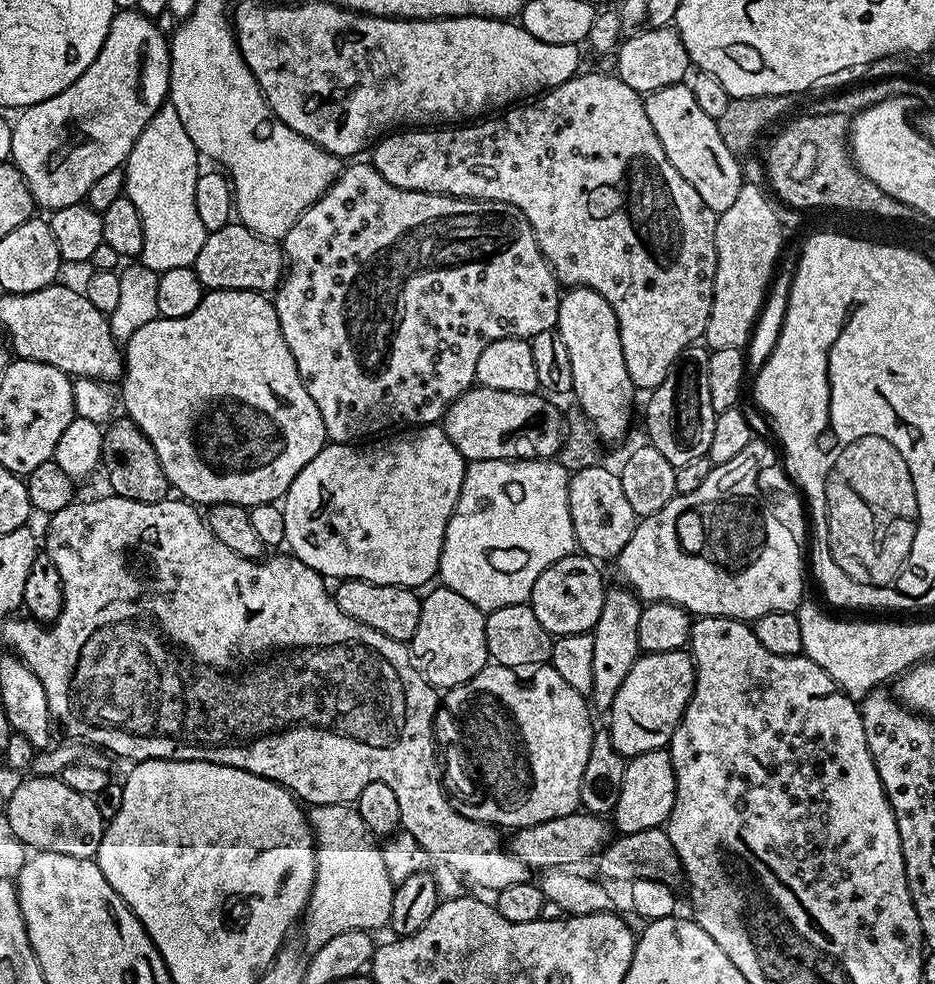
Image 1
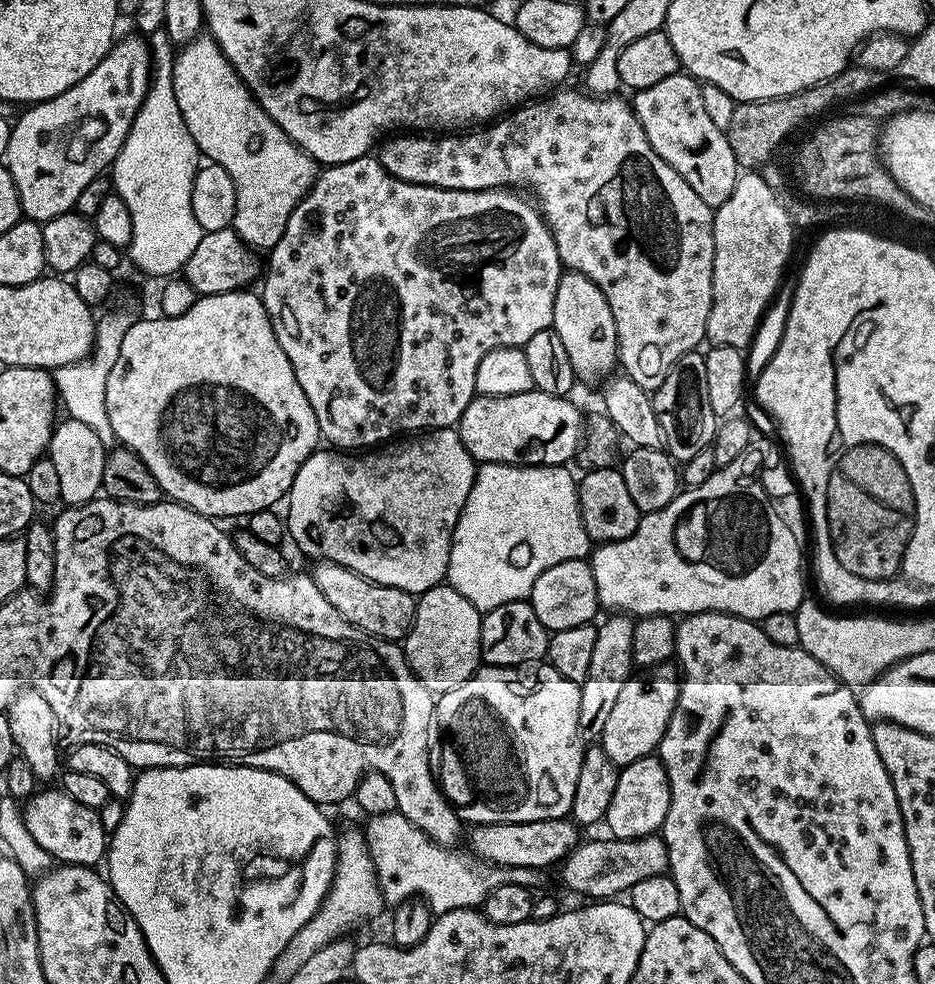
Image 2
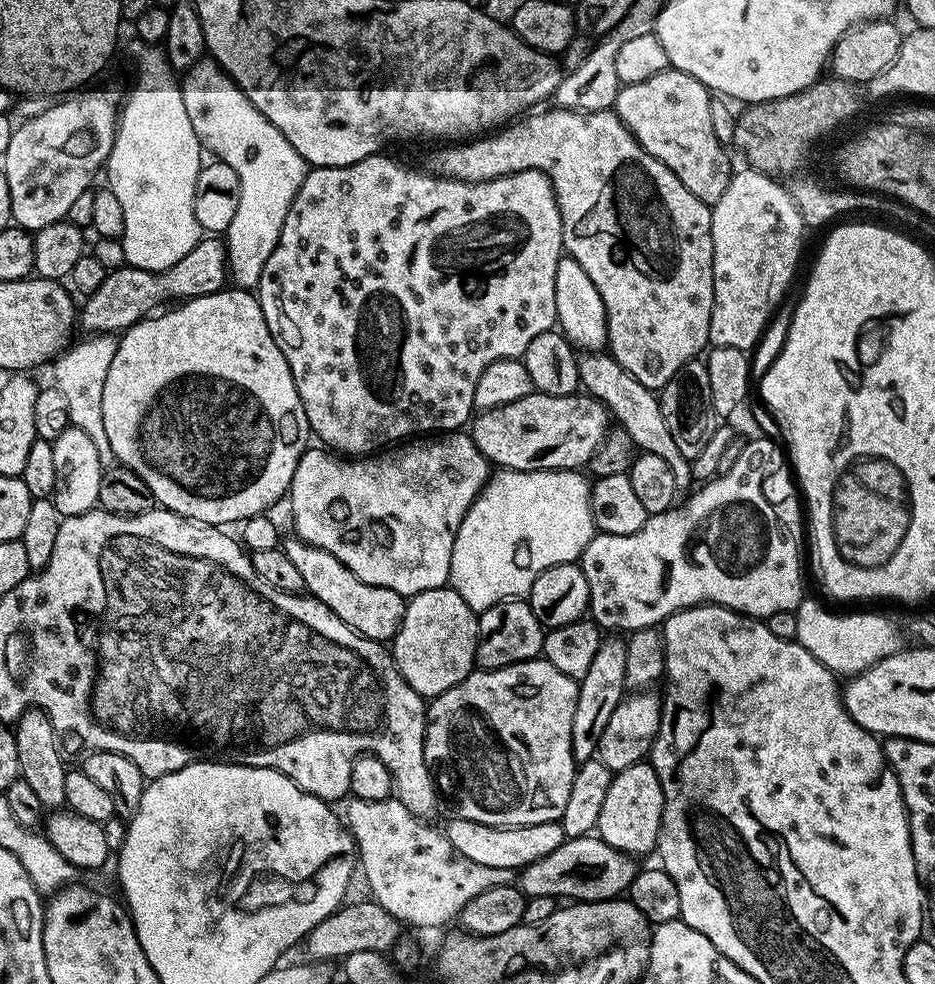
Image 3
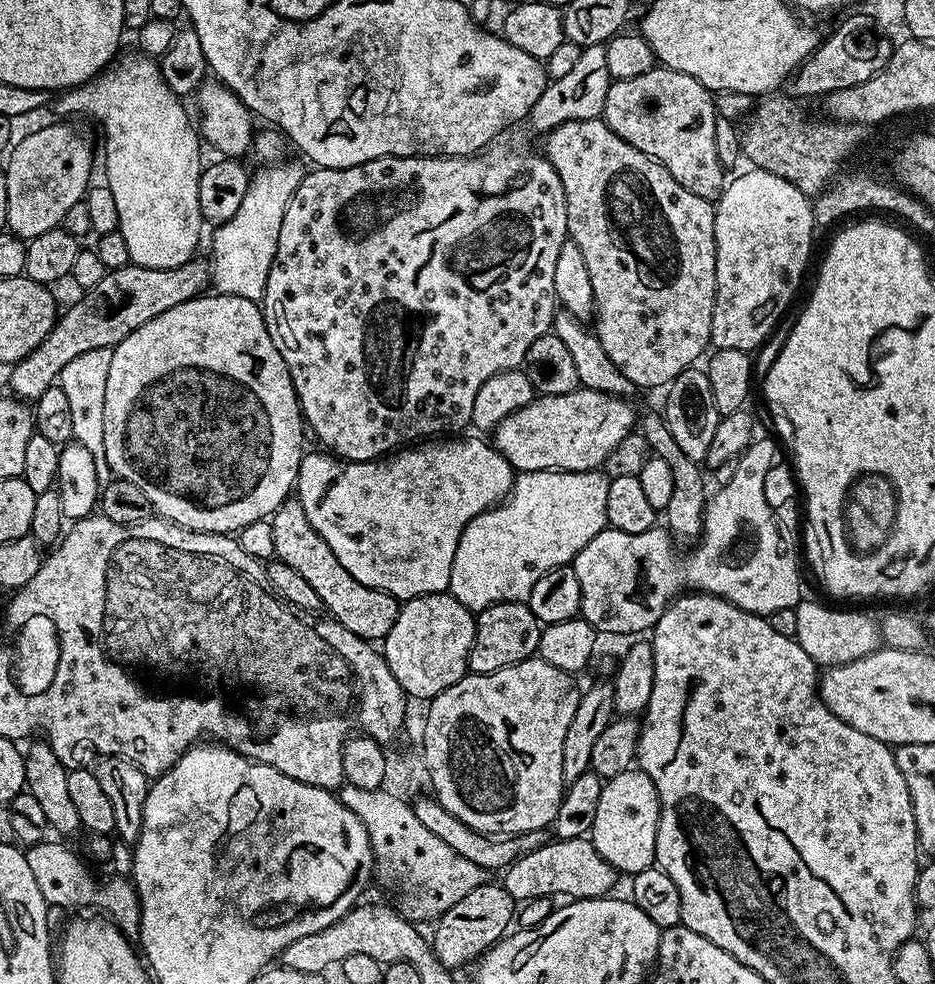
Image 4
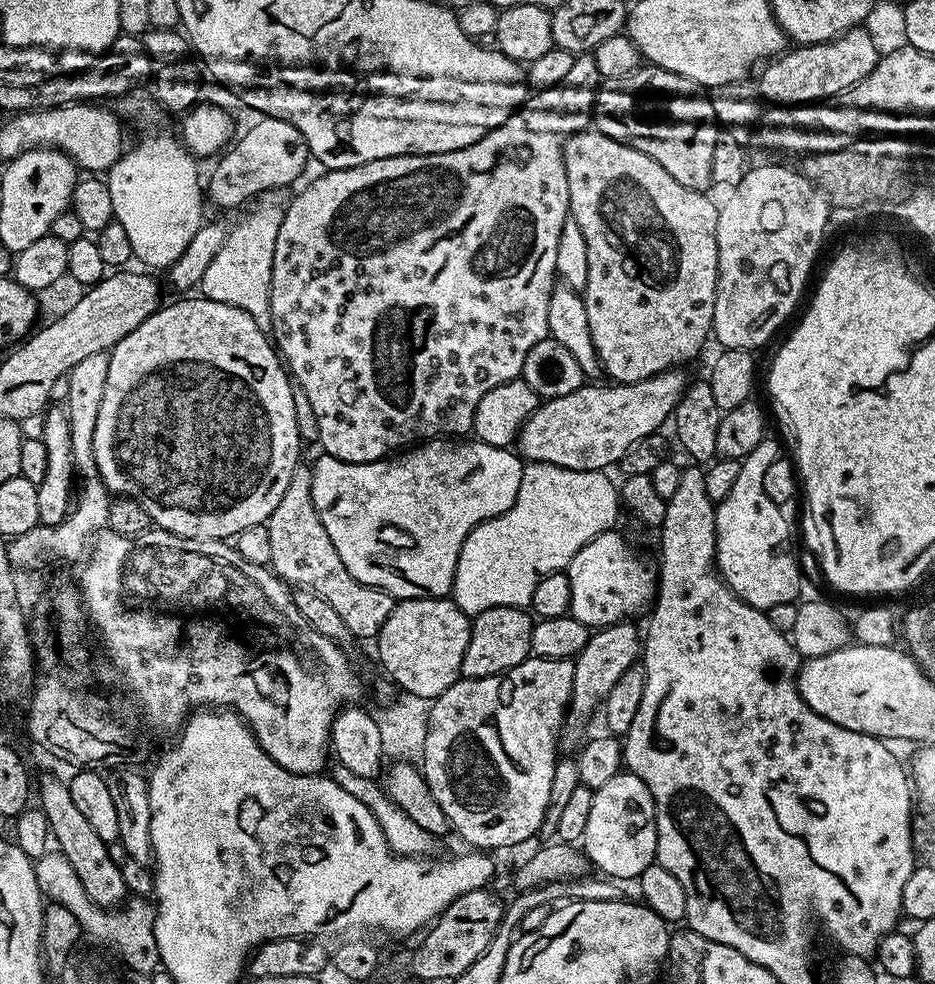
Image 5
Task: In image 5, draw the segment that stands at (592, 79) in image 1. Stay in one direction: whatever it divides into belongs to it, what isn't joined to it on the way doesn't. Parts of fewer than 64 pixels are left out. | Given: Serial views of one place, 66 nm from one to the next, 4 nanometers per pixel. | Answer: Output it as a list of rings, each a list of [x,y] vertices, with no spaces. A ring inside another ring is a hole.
[[[585,130],[576,132],[564,141],[564,165],[566,166],[566,182],[570,186],[570,202],[568,203],[568,211],[571,219],[578,222],[578,226],[582,230],[582,238],[586,238],[586,258],[590,258],[590,274],[586,274],[586,286],[582,289],[582,297],[585,302],[586,318],[590,322],[590,338],[594,338],[594,350],[600,359],[600,367],[603,375],[609,381],[617,384],[633,384],[639,380],[648,380],[654,374],[666,372],[675,369],[677,366],[684,366],[687,360],[692,360],[700,352],[700,347],[712,336],[712,319],[714,318],[714,298],[716,297],[716,275],[718,274],[718,214],[720,213],[717,201],[711,200],[711,195],[695,192],[686,186],[682,186],[682,182],[677,182],[675,178],[670,178],[670,174],[666,174],[666,170],[662,170],[662,166],[658,166],[658,162],[654,162],[654,158],[650,158],[646,154],[642,154],[638,150],[634,150],[630,146],[626,146],[622,142],[618,142],[614,138],[610,138],[606,134],[595,130]]]

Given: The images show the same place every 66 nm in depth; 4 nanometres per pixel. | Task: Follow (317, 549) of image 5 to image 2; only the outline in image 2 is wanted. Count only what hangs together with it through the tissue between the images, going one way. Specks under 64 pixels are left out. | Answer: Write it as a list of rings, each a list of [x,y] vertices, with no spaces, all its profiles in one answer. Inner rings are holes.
[[[322,560],[311,565],[310,575],[314,586],[322,590],[322,598],[346,618],[358,630],[362,630],[371,636],[377,636],[383,640],[393,642],[403,641],[408,635],[414,622],[417,597],[406,590],[398,590],[394,586],[376,584],[365,576],[359,576],[354,570],[350,570],[341,564],[332,564],[329,560]]]

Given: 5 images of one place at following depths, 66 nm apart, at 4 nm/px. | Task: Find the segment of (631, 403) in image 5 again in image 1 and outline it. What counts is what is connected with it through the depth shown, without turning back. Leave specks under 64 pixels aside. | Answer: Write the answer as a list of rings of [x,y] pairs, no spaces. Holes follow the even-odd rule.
[[[473,386],[463,392],[444,413],[442,427],[444,433],[454,442],[454,446],[464,456],[465,461],[473,460],[547,460],[559,453],[560,445],[566,439],[566,420],[551,404],[551,399],[536,392],[511,392]]]

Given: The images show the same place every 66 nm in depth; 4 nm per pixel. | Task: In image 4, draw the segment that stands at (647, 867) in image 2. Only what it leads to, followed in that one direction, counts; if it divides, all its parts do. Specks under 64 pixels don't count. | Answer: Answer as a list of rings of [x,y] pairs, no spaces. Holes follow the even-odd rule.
[[[553,839],[542,847],[525,852],[509,864],[504,872],[502,885],[517,903],[524,904],[538,897],[559,898],[564,895],[572,900],[590,900],[609,895],[618,879],[618,873],[600,854],[591,839]]]

